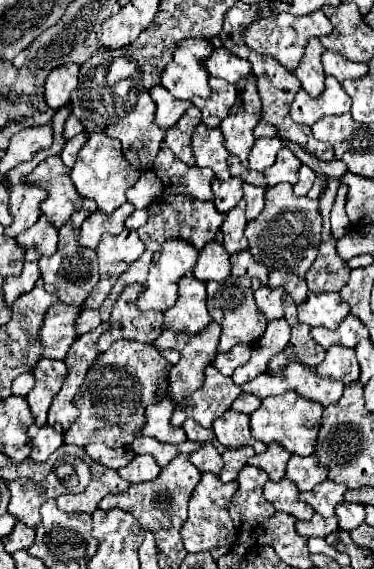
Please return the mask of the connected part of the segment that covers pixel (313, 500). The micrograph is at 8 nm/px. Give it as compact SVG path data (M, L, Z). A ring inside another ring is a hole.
M325 480L323 484L315 486L311 492L301 492L299 500L309 504L315 512L319 512L321 516L333 516L335 514L335 506L339 502L343 502L343 494L345 494L345 486L343 484L335 484L331 480Z

